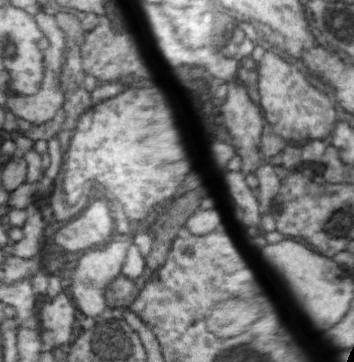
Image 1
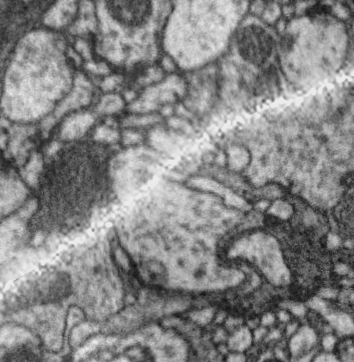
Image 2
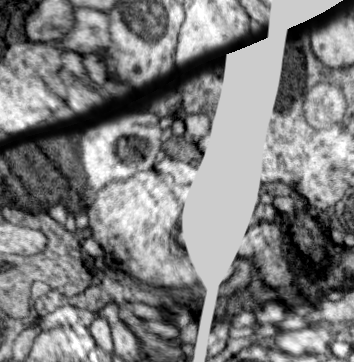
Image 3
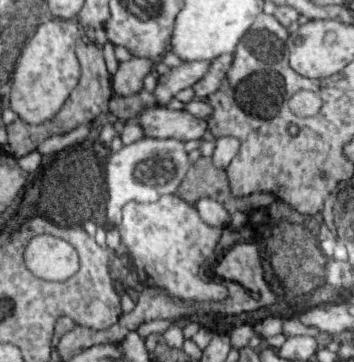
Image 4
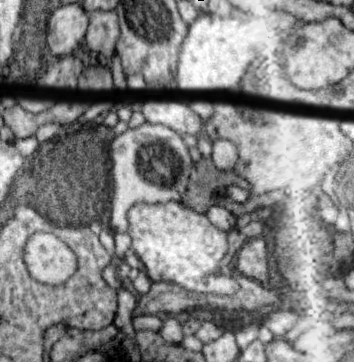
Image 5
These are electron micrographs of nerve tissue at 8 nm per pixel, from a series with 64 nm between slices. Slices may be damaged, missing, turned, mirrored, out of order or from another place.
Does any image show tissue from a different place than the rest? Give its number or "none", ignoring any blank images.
none

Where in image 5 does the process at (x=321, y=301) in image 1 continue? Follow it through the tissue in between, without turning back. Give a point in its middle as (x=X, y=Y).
(x=218, y=48)

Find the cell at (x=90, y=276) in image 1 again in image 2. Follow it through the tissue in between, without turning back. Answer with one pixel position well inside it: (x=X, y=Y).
(x=334, y=241)

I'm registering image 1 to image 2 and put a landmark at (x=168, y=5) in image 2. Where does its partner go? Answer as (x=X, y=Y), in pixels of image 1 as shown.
(x=322, y=257)

